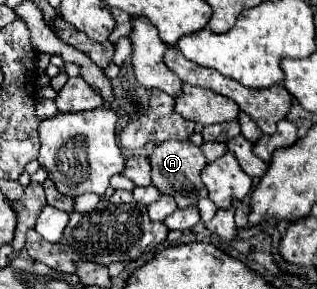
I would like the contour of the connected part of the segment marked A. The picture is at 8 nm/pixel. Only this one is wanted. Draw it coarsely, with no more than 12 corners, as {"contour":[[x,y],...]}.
{"contour":[[190,140],[150,154],[152,184],[178,208],[208,196],[206,158]]}

